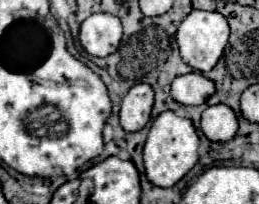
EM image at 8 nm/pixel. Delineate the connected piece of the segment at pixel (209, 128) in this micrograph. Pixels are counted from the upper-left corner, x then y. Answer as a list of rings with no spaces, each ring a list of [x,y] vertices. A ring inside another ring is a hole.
[[[227,105],[207,107],[201,115],[201,131],[209,141],[229,141],[237,133],[237,117]]]

